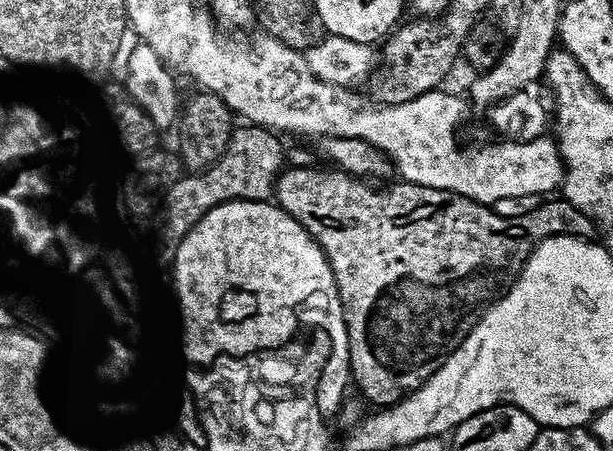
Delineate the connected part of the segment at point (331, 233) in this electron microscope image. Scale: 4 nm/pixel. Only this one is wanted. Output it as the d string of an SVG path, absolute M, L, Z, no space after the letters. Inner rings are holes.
M317 165L308 167L294 167L283 169L276 183L276 202L283 210L287 210L297 222L299 222L310 235L318 241L326 259L331 264L334 279L338 282L338 292L342 296L342 305L347 323L358 322L358 334L356 330L356 386L362 389L363 394L375 402L375 407L385 408L393 406L395 402L402 401L406 395L414 390L419 390L432 375L439 370L456 352L456 348L474 330L474 325L482 317L484 311L499 296L506 293L513 286L519 274L526 269L526 262L532 256L534 249L546 238L555 238L561 234L568 234L571 238L593 239L596 234L596 223L589 218L580 208L576 208L570 202L559 200L559 202L543 201L542 206L519 218L505 218L500 216L489 205L481 202L473 202L468 196L460 196L451 190L440 188L428 188L417 186L414 182L398 180L391 188L390 194L381 194L373 190L369 181L353 177L344 170L329 168L330 170L318 170Z

